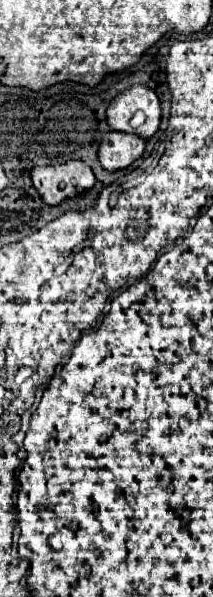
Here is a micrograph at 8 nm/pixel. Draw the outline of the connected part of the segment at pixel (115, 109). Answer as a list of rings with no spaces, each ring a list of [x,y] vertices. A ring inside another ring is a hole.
[[[133,86],[125,90],[121,96],[117,96],[117,100],[111,102],[107,110],[107,122],[115,132],[137,134],[145,140],[151,138],[161,122],[161,104],[157,94],[145,86]],[[135,112],[145,112],[147,116],[145,122],[137,128],[131,126],[131,118],[135,116]]]

